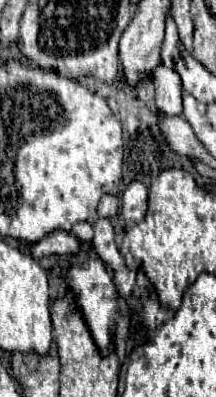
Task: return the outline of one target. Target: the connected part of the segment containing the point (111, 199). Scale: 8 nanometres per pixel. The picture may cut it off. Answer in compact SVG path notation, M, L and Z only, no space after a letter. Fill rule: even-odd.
M103 195L97 207L97 213L101 217L111 217L111 215L117 215L117 209L119 209L119 199L115 195Z

